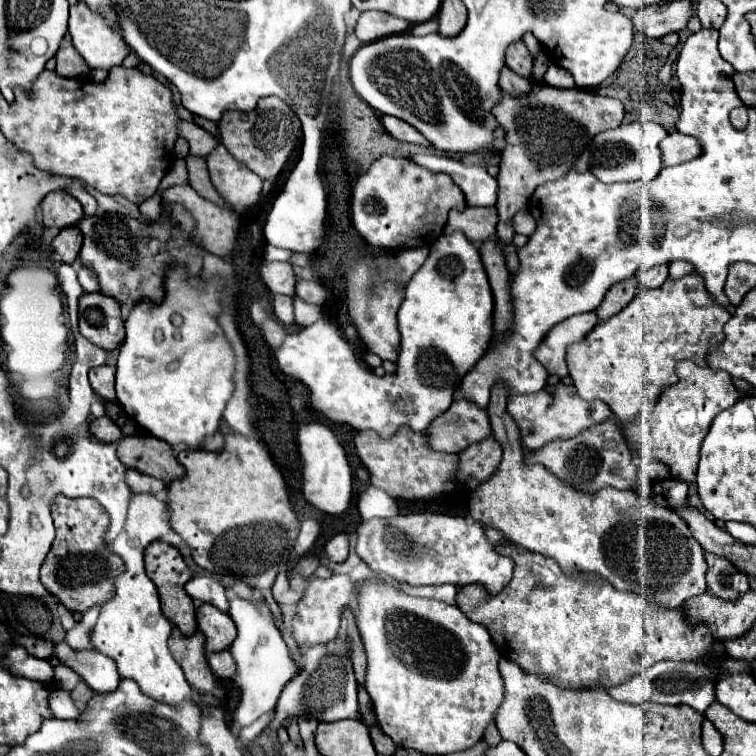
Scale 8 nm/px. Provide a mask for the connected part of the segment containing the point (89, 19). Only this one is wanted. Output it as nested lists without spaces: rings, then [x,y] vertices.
[[[83,1],[71,7],[69,33],[73,47],[85,59],[89,69],[105,69],[121,65],[129,47],[117,33],[111,21],[105,21],[99,13],[93,13]]]

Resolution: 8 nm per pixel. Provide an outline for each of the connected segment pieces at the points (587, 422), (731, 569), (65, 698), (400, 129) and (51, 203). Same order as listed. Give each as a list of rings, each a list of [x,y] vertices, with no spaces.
[[[555,385],[555,387],[545,387],[539,393],[529,393],[529,395],[511,395],[507,401],[507,413],[513,417],[513,421],[519,427],[521,433],[521,447],[525,451],[535,451],[543,447],[549,441],[555,439],[571,439],[579,435],[581,431],[589,429],[591,425],[603,423],[609,415],[611,409],[603,401],[585,401],[581,399],[573,387],[565,385]]]
[[[705,553],[705,561],[709,565],[707,587],[713,595],[735,601],[749,589],[747,575],[739,573],[735,565],[731,565],[731,561],[723,561],[723,557],[711,557],[711,553]]]
[[[55,689],[49,695],[49,709],[57,719],[75,719],[79,717],[79,707],[71,701],[69,693],[63,689]]]
[[[381,115],[379,117],[383,127],[399,141],[405,141],[405,143],[413,143],[413,145],[421,145],[421,147],[429,147],[431,143],[411,125],[407,125],[405,121],[397,119],[397,117],[391,117],[391,115]]]
[[[53,191],[41,201],[41,217],[45,229],[65,229],[79,223],[79,219],[83,217],[83,209],[79,201],[75,201],[65,191]]]

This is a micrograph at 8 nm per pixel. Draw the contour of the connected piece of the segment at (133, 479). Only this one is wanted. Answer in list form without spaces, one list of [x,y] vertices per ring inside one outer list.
[[[127,469],[125,473],[125,481],[127,485],[131,487],[133,493],[149,493],[149,495],[157,495],[165,489],[165,483],[161,479],[155,479],[155,477],[149,477],[149,475],[143,475],[135,469]]]

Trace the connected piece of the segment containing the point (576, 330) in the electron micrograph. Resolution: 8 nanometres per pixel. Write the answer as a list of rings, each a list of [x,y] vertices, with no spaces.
[[[583,313],[577,317],[569,317],[567,321],[555,325],[549,333],[547,339],[541,341],[539,349],[535,351],[535,357],[541,361],[541,365],[559,377],[567,375],[567,361],[565,361],[565,351],[569,345],[579,343],[593,327],[597,325],[597,315]]]

